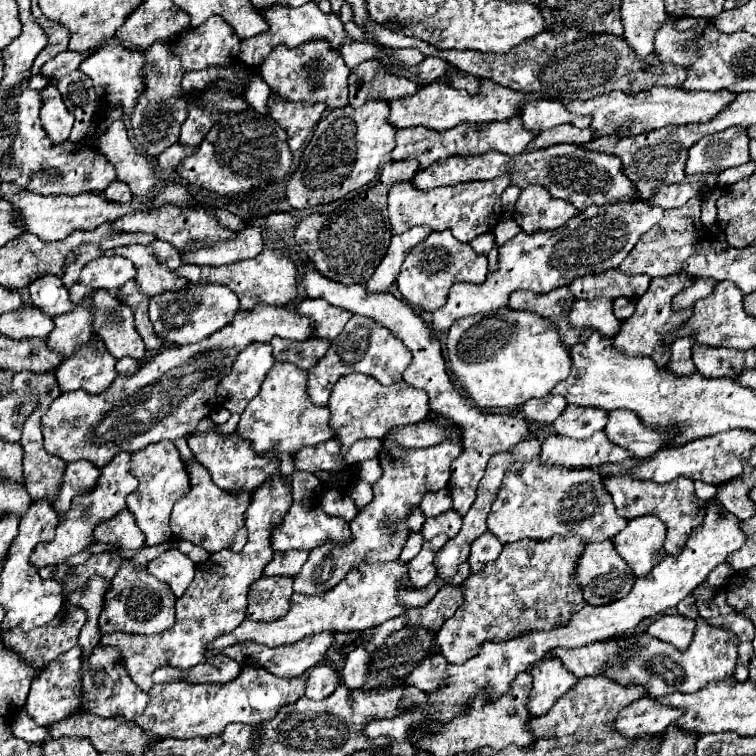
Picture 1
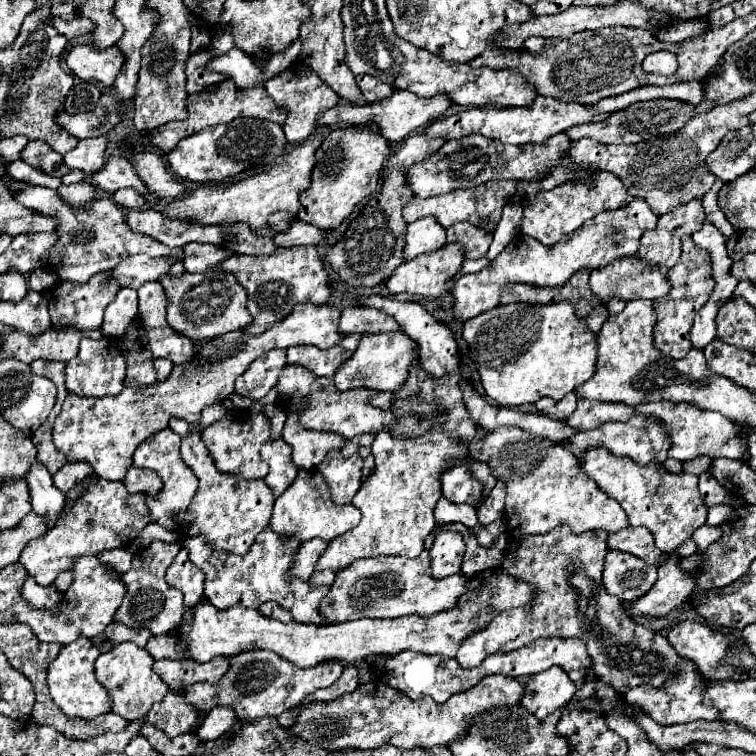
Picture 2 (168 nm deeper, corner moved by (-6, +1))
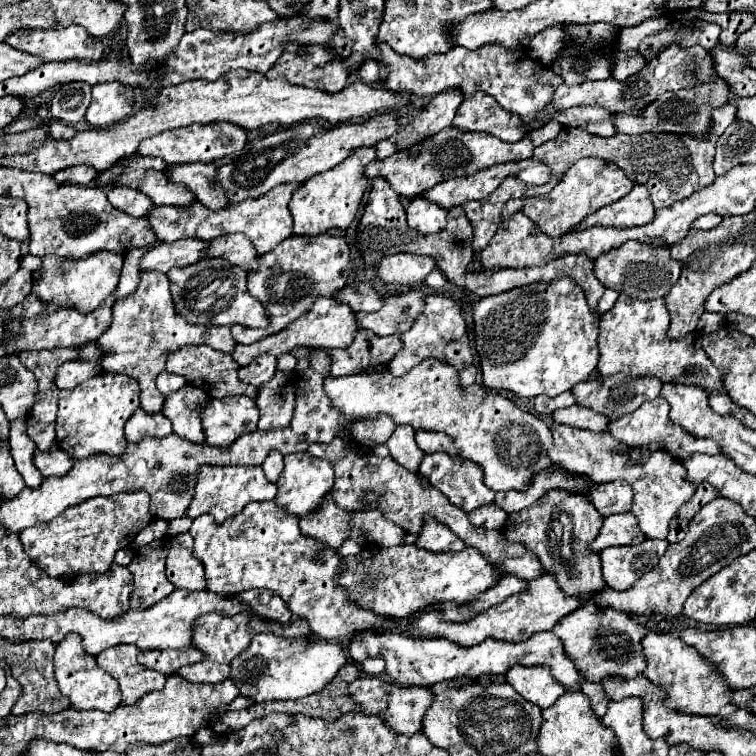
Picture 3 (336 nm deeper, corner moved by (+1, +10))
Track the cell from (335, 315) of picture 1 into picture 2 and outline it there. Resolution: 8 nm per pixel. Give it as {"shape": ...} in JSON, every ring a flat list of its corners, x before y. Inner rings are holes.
{"shape":[[350,307,342,311,340,331,348,333,396,333,400,325,386,313,370,307]]}

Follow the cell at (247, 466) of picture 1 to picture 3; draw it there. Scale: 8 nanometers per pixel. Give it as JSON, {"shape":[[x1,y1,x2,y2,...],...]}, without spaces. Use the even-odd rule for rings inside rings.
{"shape":[[227,396,221,400,211,400,201,418,207,444,227,450,227,446,231,446,239,434,257,430,259,410,253,398]]}

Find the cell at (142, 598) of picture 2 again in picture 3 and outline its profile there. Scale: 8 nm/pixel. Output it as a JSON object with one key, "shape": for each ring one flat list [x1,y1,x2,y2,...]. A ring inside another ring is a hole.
{"shape":[[169,538,153,540,147,546,135,550,131,564,127,566,133,574,131,610,151,608,155,602,167,598,175,586,165,576,165,558,169,552]]}

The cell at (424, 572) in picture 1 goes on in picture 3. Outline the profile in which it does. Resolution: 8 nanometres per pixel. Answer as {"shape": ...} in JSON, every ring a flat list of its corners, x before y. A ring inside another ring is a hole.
{"shape":[[425,516,425,526,417,538,417,546,431,552,449,552,449,554,459,554,465,548,463,540,451,528,443,526,441,522,429,516]]}

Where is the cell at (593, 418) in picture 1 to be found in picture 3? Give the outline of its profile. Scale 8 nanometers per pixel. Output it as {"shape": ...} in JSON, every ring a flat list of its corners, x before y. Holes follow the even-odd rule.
{"shape":[[613,374,609,378,593,378,587,382,579,382,571,388,571,392,579,406,591,408,593,412,605,414,609,420,615,420,629,412,635,412,635,408,639,408,643,402,657,398,661,386,663,382,657,378,625,378,623,374]]}

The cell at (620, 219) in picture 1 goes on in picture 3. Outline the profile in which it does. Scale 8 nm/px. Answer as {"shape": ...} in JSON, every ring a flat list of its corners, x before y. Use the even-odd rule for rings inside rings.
{"shape":[[635,184,633,190,605,208,599,208,595,214,589,214,579,226,573,230,587,230,591,226,619,226,619,228,633,228,651,222,655,216,655,208,649,200,649,192,645,186]]}

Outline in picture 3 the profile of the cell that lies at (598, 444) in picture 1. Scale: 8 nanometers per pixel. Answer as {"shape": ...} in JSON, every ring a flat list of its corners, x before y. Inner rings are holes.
{"shape":[[659,396,651,402,643,402,643,406,639,406,633,414,625,414,623,418,611,420,607,424,607,432,611,432,611,436,623,444,627,444,629,448,635,446,647,446,651,442,659,442,673,458,677,458,679,462,685,462,687,458,691,458,691,454,701,452,701,454,719,454,719,446,713,440,703,440,703,438,693,438,691,434,687,434,681,426,673,424,669,420,669,404]]}

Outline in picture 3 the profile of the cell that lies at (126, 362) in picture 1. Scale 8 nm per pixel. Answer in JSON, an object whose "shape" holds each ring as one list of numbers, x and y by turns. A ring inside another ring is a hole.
{"shape":[[159,272,141,274,139,288,115,302,111,326,99,338,99,346,105,352,103,370,135,378,141,386,141,408,147,412,161,412,163,396,155,388,155,378,161,370,165,370,167,354,187,344,209,344,211,348,229,354,235,340,231,338,229,328,195,326,175,314,169,294,169,278]]}

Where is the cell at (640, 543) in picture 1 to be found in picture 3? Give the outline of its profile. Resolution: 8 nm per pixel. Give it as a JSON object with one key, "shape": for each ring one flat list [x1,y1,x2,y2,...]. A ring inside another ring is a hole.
{"shape":[[631,512,611,514,603,518,603,526,599,536,591,542,595,552,601,552,609,546,627,546,627,544,641,544,645,542,643,532,637,526,637,518]]}

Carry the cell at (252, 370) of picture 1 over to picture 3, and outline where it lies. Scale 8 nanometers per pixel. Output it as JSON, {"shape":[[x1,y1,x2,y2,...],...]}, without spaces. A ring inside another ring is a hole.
{"shape":[[259,354,251,364,239,368,239,380,255,386,257,390,267,384,277,372,277,356,275,354]]}

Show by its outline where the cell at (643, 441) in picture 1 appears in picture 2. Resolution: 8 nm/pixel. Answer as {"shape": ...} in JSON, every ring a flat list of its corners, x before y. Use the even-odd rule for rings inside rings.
{"shape":[[642,403,638,405,636,415,652,415,652,417,660,417,664,421,664,427,670,435,670,451,668,457,678,459,678,461,688,461,694,459,698,455,710,455,712,459,716,457,726,457,726,459,734,459,734,461,750,461,748,455,748,447,742,441,742,427,738,423,732,423,730,419,726,419,724,415,718,415,714,411,706,411,700,409,696,405,690,403]]}

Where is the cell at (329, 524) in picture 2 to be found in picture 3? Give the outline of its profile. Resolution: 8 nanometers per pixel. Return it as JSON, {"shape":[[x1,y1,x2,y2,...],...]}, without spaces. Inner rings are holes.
{"shape":[[307,452,299,454,287,454,285,456,285,468,277,480,277,496,275,504,283,504,281,508,287,510,287,514,295,514,297,518,307,518,315,512,319,512,319,504,333,488,333,468,331,462,323,458,313,458]]}

